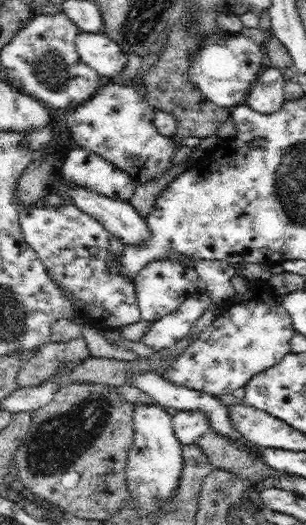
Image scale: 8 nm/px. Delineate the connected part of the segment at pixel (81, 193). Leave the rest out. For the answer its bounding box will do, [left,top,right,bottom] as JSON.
[67,187,151,246]

